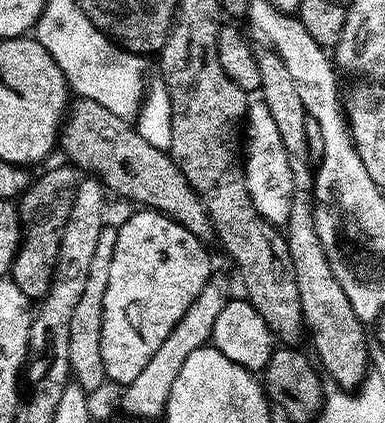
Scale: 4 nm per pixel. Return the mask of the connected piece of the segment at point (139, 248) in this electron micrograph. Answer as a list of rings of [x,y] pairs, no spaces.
[[[139,209],[123,224],[117,227],[117,245],[113,245],[113,265],[109,265],[109,285],[105,289],[105,305],[101,327],[101,361],[103,373],[108,380],[118,385],[126,385],[133,377],[141,374],[141,369],[149,365],[153,353],[173,329],[185,317],[185,313],[197,301],[201,289],[209,285],[211,275],[211,255],[205,243],[182,227],[170,215],[152,209]]]

